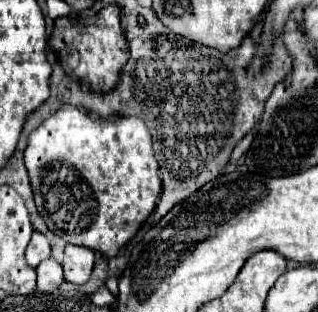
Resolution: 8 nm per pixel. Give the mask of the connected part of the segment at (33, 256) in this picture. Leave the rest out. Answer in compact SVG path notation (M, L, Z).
M33 232L31 236L31 242L25 250L25 260L31 268L37 268L39 262L43 262L45 258L51 256L51 248L49 248L49 242L47 238L41 234L41 232Z

